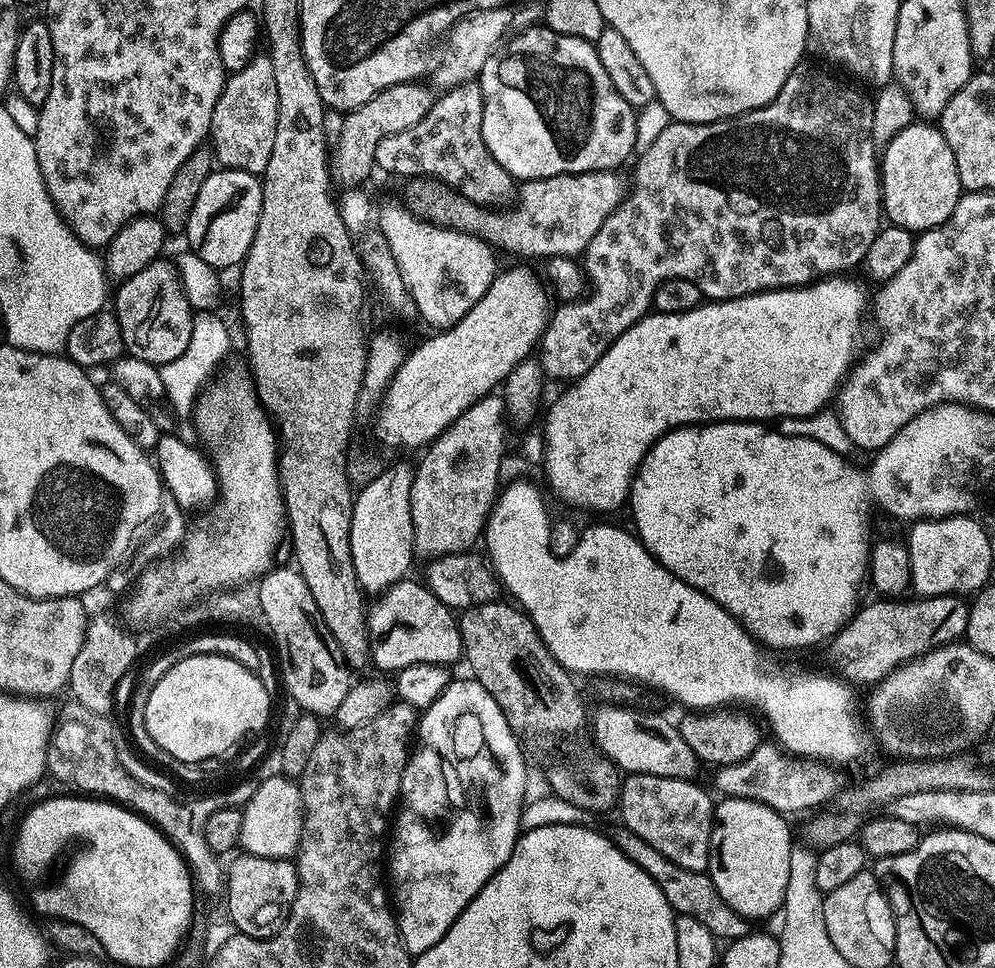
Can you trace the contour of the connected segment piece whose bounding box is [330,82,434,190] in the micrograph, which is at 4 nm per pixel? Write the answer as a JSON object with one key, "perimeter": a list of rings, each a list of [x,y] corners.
{"perimeter":[[[405,82],[390,86],[374,94],[370,102],[352,109],[343,117],[344,125],[337,136],[335,133],[334,147],[330,152],[330,176],[335,183],[337,180],[341,184],[341,189],[359,189],[363,180],[374,172],[374,150],[378,150],[378,142],[382,142],[382,138],[390,138],[390,134],[398,134],[398,130],[406,130],[426,118],[434,94],[416,83]]]}

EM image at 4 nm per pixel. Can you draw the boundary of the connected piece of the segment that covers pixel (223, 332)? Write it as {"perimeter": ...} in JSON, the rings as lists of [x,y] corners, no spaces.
{"perimeter":[[[208,311],[193,313],[191,338],[186,350],[178,358],[174,358],[174,361],[159,367],[164,397],[178,420],[184,419],[184,416],[193,415],[195,401],[201,389],[211,379],[214,374],[212,372],[230,348],[230,334],[219,316],[219,313]]]}

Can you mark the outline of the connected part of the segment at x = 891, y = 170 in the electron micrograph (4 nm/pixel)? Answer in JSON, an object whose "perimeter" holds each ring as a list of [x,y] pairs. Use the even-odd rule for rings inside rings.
{"perimeter":[[[913,122],[882,150],[879,161],[882,212],[889,225],[919,234],[937,228],[958,206],[962,195],[954,150],[932,122]]]}

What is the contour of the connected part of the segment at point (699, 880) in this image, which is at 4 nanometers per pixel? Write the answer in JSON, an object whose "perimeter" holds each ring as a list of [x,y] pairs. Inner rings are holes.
{"perimeter":[[[617,826],[613,832],[610,832],[610,839],[616,843],[618,850],[622,850],[622,854],[626,854],[626,858],[630,858],[630,862],[642,866],[642,870],[646,870],[646,874],[650,874],[650,878],[654,878],[654,882],[658,882],[658,886],[662,890],[662,894],[666,894],[666,902],[670,902],[673,912],[702,922],[702,926],[706,926],[706,930],[710,930],[710,934],[714,934],[717,941],[731,942],[750,931],[749,921],[739,916],[734,910],[730,910],[730,906],[726,906],[726,902],[722,902],[722,894],[718,894],[718,890],[707,872],[686,870],[682,866],[670,862],[670,858],[666,858],[666,854],[658,854],[658,850],[654,850],[654,846],[650,846],[650,842],[638,838],[638,834],[634,834],[634,830],[629,828]]]}

